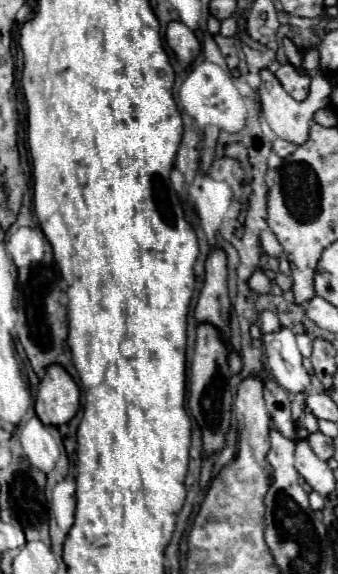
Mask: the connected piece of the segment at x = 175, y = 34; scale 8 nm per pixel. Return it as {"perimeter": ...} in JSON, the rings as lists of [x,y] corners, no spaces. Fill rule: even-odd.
{"perimeter":[[[180,20],[168,24],[166,42],[174,50],[178,60],[184,62],[184,64],[192,64],[196,60],[196,56],[200,54],[200,50],[202,50],[194,32],[186,24],[182,24]]]}

